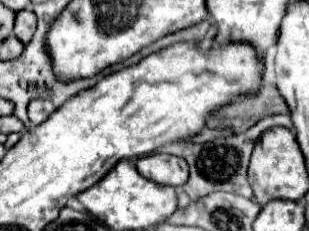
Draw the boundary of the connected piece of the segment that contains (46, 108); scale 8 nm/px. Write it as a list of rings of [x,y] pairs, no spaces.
[[[34,98],[34,100],[28,104],[28,118],[30,118],[30,122],[36,126],[36,124],[44,122],[54,110],[56,110],[56,106],[54,106],[52,102],[48,102],[46,98]]]

